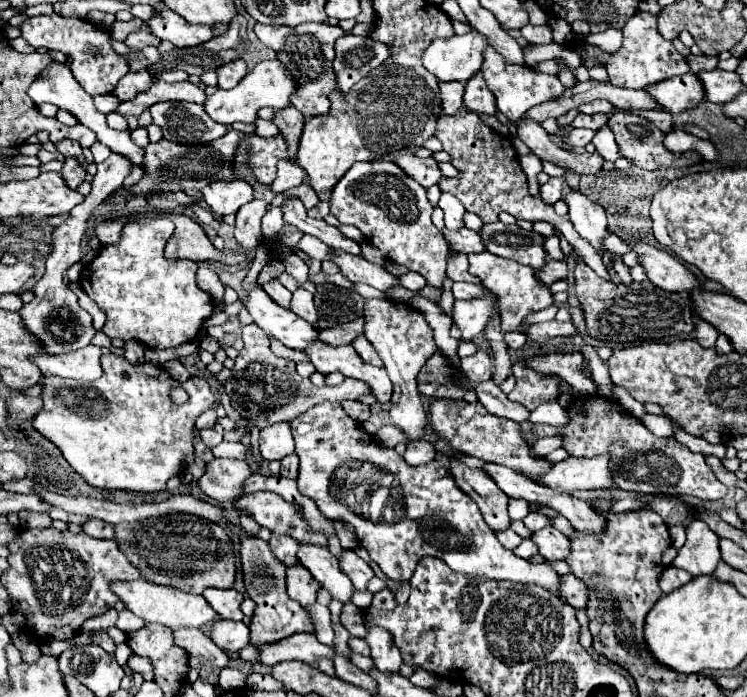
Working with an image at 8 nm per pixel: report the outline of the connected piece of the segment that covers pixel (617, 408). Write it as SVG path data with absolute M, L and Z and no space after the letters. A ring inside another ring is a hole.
M573 397L569 405L571 423L565 429L555 429L547 425L533 425L533 431L537 437L555 435L561 433L565 437L563 447L575 455L575 457L595 457L599 453L613 453L615 455L615 481L617 487L631 493L663 493L663 495L693 495L699 499L715 501L723 499L727 493L727 487L719 483L719 479L713 475L713 471L707 467L701 453L689 451L685 445L681 445L675 439L661 439L655 437L639 419L629 415L619 403L595 397L595 401L579 401L579 397Z

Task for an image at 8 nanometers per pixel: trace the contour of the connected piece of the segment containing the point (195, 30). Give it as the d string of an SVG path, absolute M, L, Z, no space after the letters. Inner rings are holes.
M161 5L155 15L147 21L151 33L161 41L171 41L175 47L195 47L215 37L213 29L207 25L191 25L181 15Z

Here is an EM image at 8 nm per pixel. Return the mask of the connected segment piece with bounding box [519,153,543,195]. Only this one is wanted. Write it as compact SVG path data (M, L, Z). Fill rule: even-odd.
M530 153L519 158L520 165L527 176L527 183L531 195L539 195L537 175L543 170L542 161L535 154Z

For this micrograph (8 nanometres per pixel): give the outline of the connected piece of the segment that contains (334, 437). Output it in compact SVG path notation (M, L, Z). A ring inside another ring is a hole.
M325 401L321 405L315 405L313 409L293 419L289 425L295 437L295 453L301 459L297 477L299 491L305 497L313 499L323 515L331 517L333 521L349 523L355 529L359 545L369 551L371 559L383 569L387 577L407 581L411 579L419 559L431 555L443 559L455 573L487 577L495 581L513 581L521 585L539 585L551 595L561 597L561 575L549 563L533 563L505 549L499 543L495 531L483 521L477 503L457 487L453 475L441 461L439 467L435 461L421 467L407 465L395 449L381 447L359 421L351 419L341 403Z

